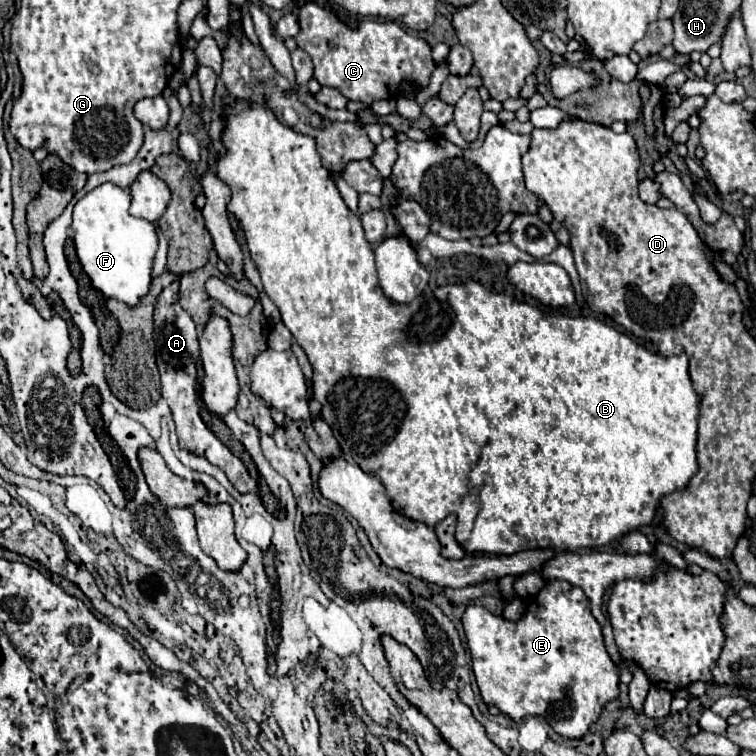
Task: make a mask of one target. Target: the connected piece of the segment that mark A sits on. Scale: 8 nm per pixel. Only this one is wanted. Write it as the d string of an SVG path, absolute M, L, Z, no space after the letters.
M174 281L158 297L158 303L154 309L154 341L156 341L156 365L160 369L160 379L162 379L160 391L172 409L180 447L198 457L208 459L216 467L220 467L226 473L228 481L240 493L250 493L250 491L256 493L258 491L256 481L248 475L242 461L238 457L234 457L230 453L230 449L218 441L218 437L204 425L204 421L200 417L198 395L196 395L196 363L194 363L194 361L198 361L198 355L200 355L198 331L196 331L196 325L190 319L190 315L176 303L178 303L178 281Z

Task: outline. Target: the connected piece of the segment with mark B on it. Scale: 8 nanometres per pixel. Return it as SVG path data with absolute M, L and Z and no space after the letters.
M236 103L234 107L226 107L226 129L222 141L226 145L226 155L218 161L216 175L232 189L228 211L242 223L246 245L260 271L264 291L280 309L282 323L290 329L298 345L308 355L314 369L314 399L322 405L322 419L330 425L342 455L356 461L364 471L376 473L386 487L386 495L398 503L398 509L408 519L434 527L446 515L456 513L456 541L466 553L514 555L530 549L592 549L608 545L612 539L648 525L660 505L660 497L686 487L696 475L696 429L700 399L690 383L688 357L684 353L664 359L658 353L636 345L628 335L604 325L598 319L554 317L552 313L520 303L514 297L492 293L476 281L443 285L432 295L422 295L422 299L416 297L412 303L394 303L382 293L374 265L374 251L364 237L360 219L346 207L330 173L322 167L312 137L294 133L264 105Z

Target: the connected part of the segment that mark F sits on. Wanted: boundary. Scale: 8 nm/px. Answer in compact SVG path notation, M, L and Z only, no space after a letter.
M102 183L74 205L74 245L92 287L108 299L136 307L148 293L152 261L158 249L156 227L128 213L130 193L112 183Z

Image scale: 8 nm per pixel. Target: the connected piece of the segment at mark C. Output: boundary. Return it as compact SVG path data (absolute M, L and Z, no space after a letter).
M306 3L298 11L298 23L300 23L300 33L296 37L296 43L300 49L304 49L310 55L310 59L314 63L314 79L320 85L338 89L350 101L372 103L376 99L390 99L402 81L414 81L416 85L424 87L434 69L430 45L426 41L406 33L400 25L396 25L392 21L368 19L368 21L362 21L358 29L350 29L332 11L326 11L322 7L318 7L316 3Z

